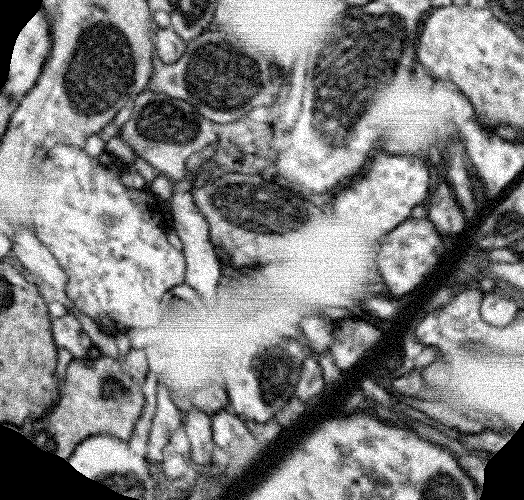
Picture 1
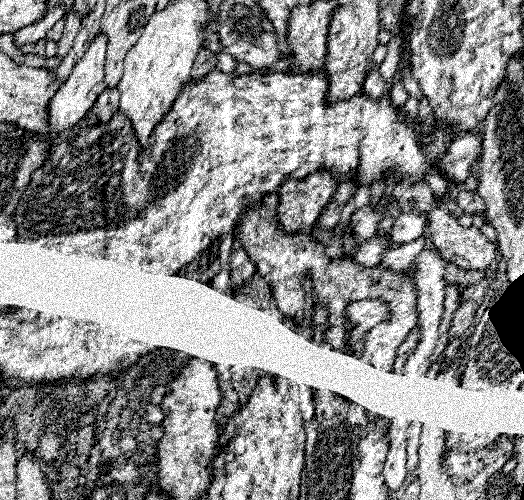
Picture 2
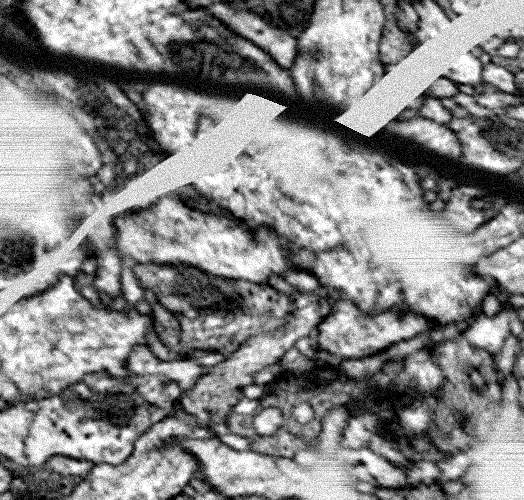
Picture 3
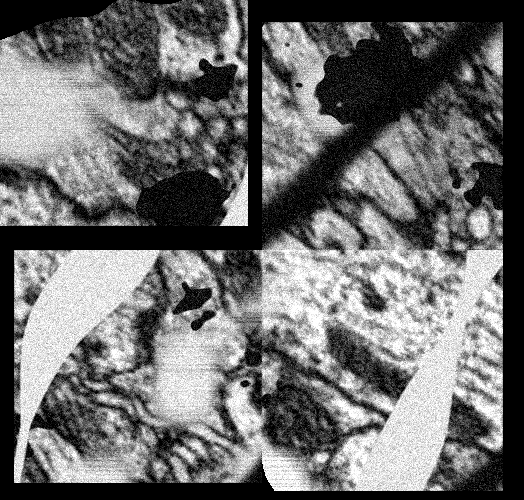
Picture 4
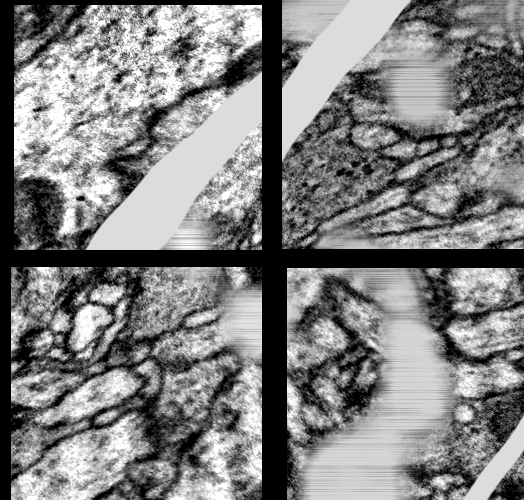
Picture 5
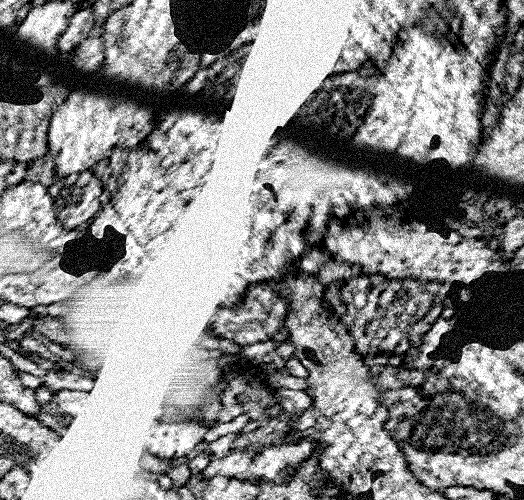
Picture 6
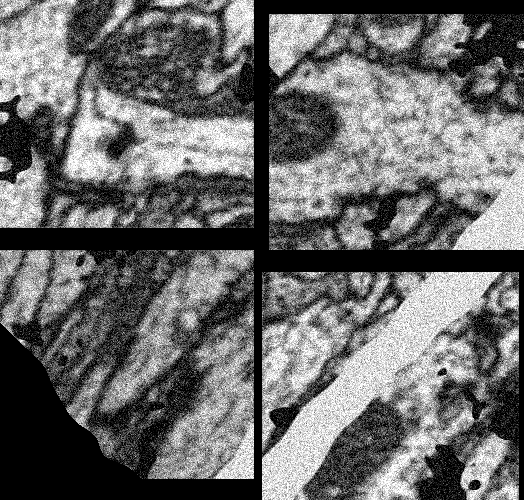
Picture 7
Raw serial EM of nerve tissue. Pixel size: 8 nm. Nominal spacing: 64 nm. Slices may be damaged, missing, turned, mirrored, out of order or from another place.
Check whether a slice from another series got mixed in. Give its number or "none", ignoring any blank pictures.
1

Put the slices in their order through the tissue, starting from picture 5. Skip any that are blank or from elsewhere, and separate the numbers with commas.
5, 4, 3, 6, 2, 7

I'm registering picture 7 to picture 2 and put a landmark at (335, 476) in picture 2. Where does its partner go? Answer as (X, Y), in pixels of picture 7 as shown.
(356, 454)

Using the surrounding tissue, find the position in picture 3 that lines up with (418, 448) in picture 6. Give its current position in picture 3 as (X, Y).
(130, 429)

